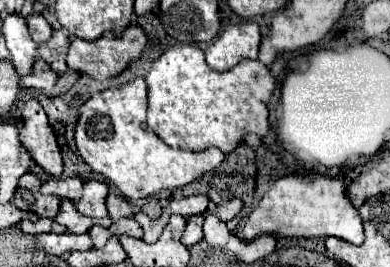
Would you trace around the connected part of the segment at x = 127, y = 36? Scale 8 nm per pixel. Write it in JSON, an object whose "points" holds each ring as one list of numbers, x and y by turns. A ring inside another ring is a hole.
{"points":[[129,25,121,39,113,37,113,33,105,33,101,39,97,41,83,41,83,39,71,39,71,47,69,47,69,53,67,53,67,65,69,69,73,71,79,71,79,73,85,73,97,81,105,81,109,77,115,77,119,73,123,73,131,61,137,61,143,53,147,45,147,35,145,31,139,27,139,25]]}

